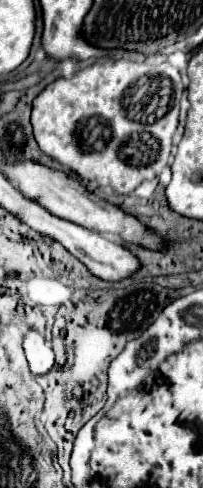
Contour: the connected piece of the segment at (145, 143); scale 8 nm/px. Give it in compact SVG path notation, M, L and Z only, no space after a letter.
M108 60L104 64L92 64L74 74L70 80L56 80L42 90L32 106L34 138L40 150L60 164L67 166L82 180L96 182L98 186L110 186L116 194L130 194L144 180L160 176L168 162L172 138L178 128L178 112L184 84L180 72L168 62L132 62L132 60Z

